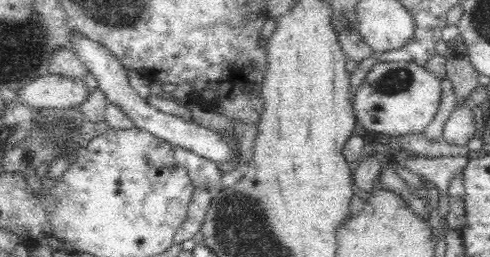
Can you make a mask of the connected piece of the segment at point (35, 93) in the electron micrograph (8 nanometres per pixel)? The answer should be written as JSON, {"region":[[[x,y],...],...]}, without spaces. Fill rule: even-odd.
{"region":[[[48,73],[32,79],[16,91],[18,100],[36,110],[64,109],[82,105],[90,92],[83,79]]]}

